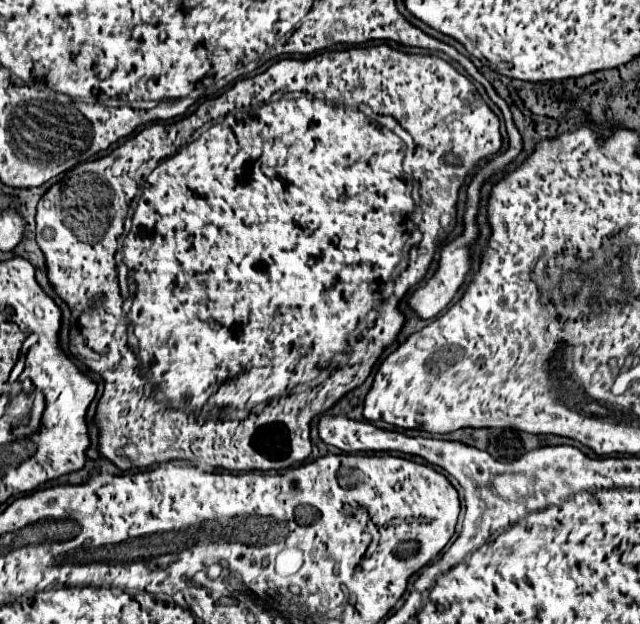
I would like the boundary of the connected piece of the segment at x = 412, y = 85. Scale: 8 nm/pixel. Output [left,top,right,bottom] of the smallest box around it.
[37,46,503,470]

